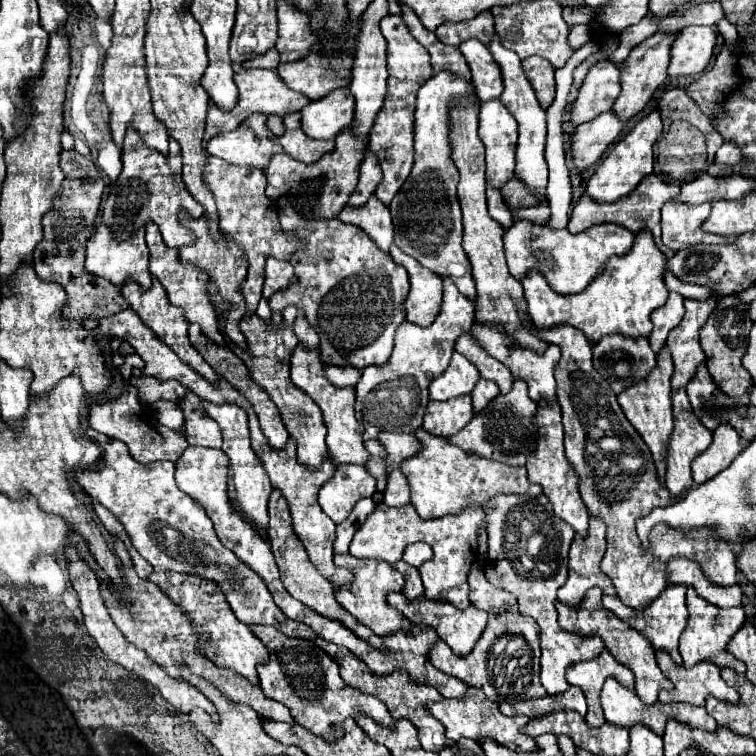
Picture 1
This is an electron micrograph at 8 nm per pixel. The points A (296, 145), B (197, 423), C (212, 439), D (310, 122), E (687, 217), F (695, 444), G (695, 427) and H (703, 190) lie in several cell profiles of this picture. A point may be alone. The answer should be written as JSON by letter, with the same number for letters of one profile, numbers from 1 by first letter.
{"A":1,"B":2,"C":2,"D":3,"E":4,"F":5,"G":5,"H":6}

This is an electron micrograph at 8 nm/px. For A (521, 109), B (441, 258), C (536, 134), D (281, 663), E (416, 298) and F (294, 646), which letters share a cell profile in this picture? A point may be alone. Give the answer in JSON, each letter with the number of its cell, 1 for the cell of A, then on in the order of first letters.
{"A":1,"B":2,"C":1,"D":3,"E":4,"F":3}

